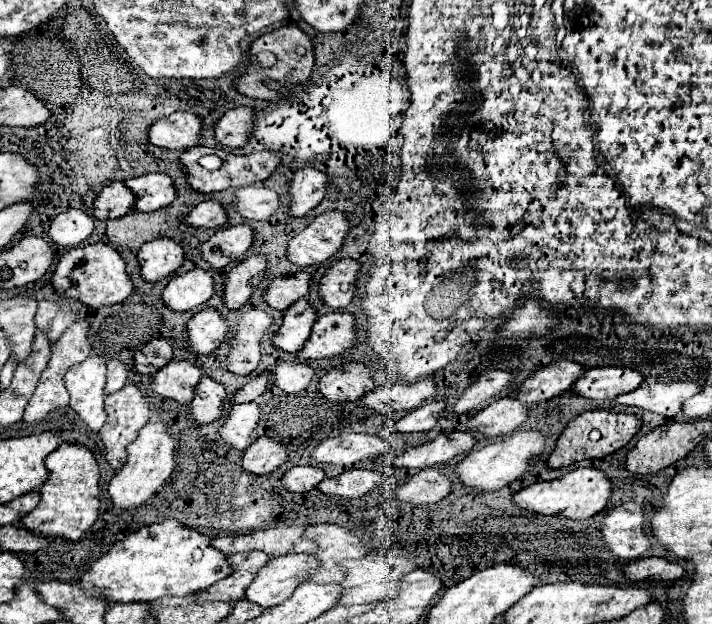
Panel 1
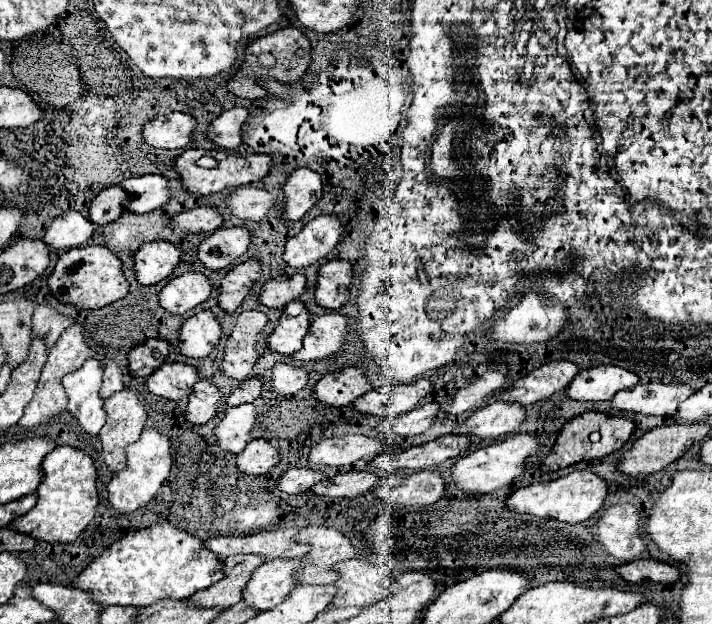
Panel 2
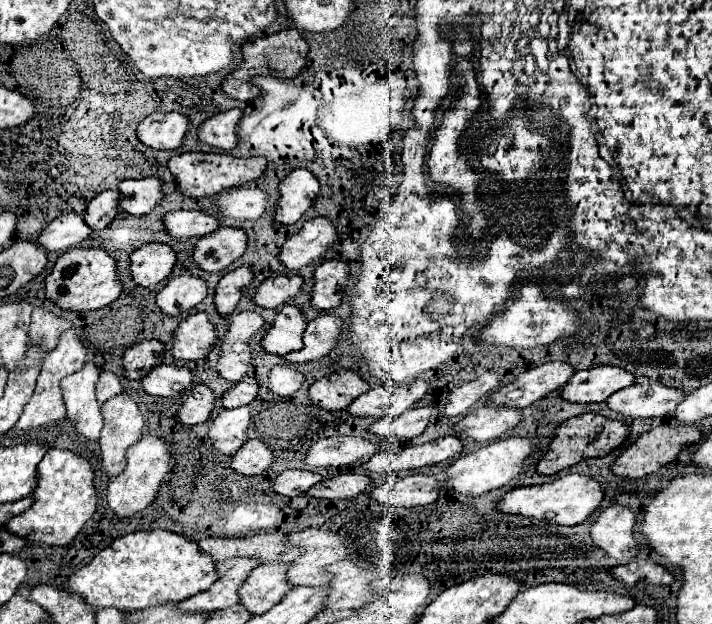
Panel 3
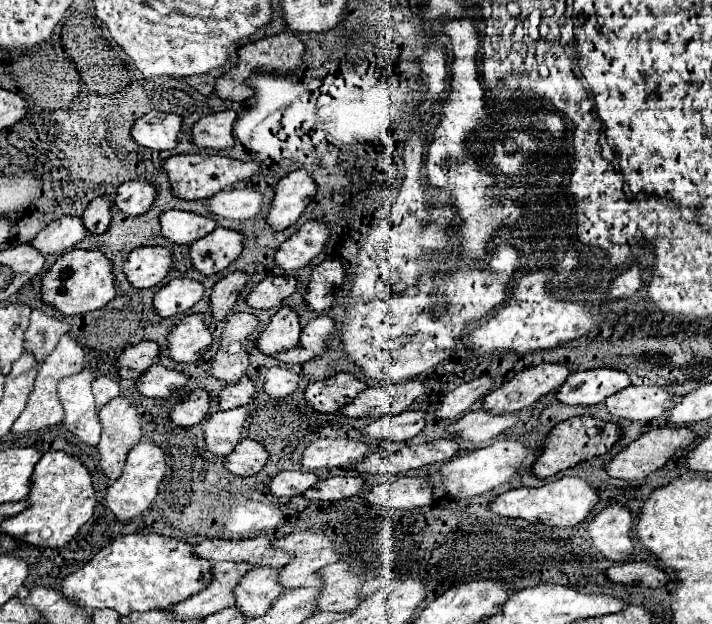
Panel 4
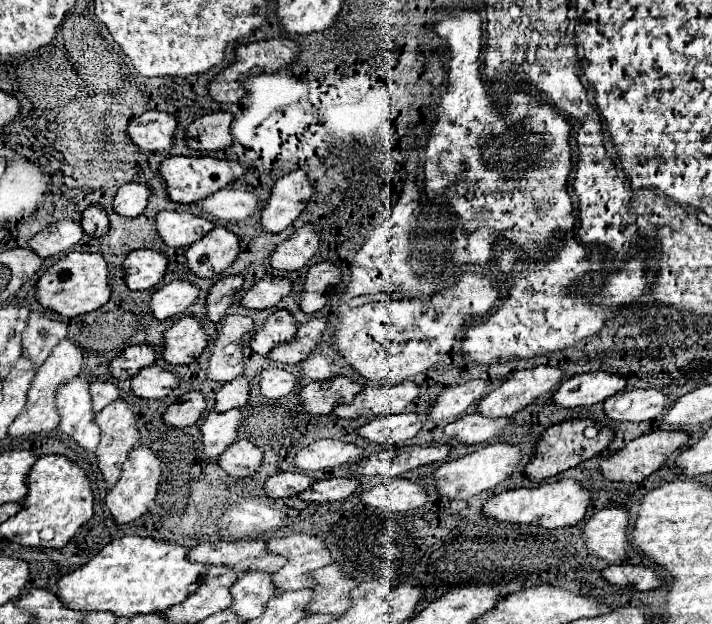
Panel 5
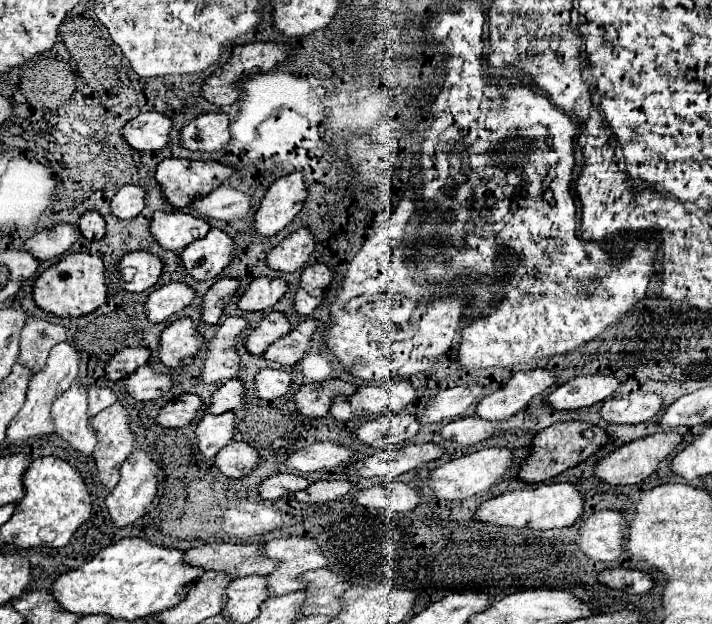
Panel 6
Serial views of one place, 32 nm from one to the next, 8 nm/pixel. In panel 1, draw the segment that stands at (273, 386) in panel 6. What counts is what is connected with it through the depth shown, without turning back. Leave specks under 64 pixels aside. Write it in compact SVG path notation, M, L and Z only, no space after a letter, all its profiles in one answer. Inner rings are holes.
M282 362L272 370L276 388L280 388L286 394L296 394L296 392L304 390L316 372L318 372L316 368L312 368L308 364L298 364L298 362L292 362L292 364Z

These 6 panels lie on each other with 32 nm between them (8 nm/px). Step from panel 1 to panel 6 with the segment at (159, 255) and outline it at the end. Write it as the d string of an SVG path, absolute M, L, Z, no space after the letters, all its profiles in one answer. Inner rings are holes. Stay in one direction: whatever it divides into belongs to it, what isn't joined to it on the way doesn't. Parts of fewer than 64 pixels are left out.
M130 252L122 256L118 272L120 272L118 284L126 292L144 292L156 284L162 272L162 262L160 258L148 252Z

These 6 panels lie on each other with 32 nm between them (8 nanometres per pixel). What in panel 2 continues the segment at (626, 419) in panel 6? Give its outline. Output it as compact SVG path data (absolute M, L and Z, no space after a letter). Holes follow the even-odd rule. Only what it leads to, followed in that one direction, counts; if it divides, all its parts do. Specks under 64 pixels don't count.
M636 384L634 388L620 390L612 396L610 404L618 412L648 414L648 416L674 416L680 402L694 390L690 386L674 384Z

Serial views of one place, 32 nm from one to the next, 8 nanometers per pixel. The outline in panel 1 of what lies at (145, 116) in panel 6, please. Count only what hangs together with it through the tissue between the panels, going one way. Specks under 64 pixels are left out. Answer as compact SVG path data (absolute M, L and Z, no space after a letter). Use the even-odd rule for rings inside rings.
M172 112L148 126L148 142L168 150L188 150L198 144L202 120L190 112Z

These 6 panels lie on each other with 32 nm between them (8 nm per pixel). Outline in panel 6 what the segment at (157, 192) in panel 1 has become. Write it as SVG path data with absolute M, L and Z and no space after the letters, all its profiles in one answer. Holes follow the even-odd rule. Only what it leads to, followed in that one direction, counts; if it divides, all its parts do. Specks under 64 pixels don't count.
M134 184L122 186L110 202L110 214L120 220L128 220L128 218L138 216L140 208L144 208L144 190Z

